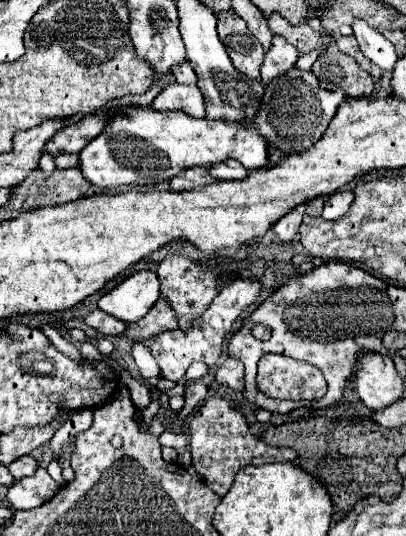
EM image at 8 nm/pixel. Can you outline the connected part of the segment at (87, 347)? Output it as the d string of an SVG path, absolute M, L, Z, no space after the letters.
M82 342L80 344L80 354L84 360L102 360L102 354L98 352L98 348L92 342Z

